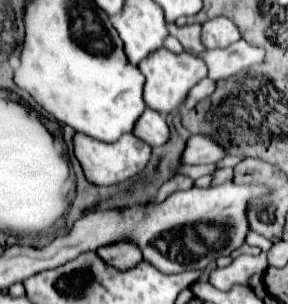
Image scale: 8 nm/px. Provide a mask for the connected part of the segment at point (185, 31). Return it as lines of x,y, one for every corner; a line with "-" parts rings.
167,24
171,36
179,38
179,42
187,48
193,50
195,54
205,52
205,44
201,44
201,24
191,24
191,26
175,26
175,24

